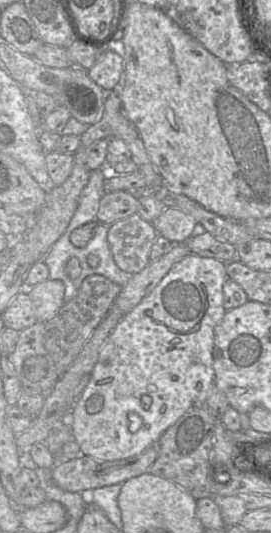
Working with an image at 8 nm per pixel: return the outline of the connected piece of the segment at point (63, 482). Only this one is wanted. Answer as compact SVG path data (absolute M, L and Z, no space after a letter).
M159 439L140 454L125 459L97 461L89 456L82 456L73 460L67 460L51 468L51 477L54 483L61 489L72 493L81 493L84 490L94 490L99 487L123 484L133 477L146 473L158 455Z

